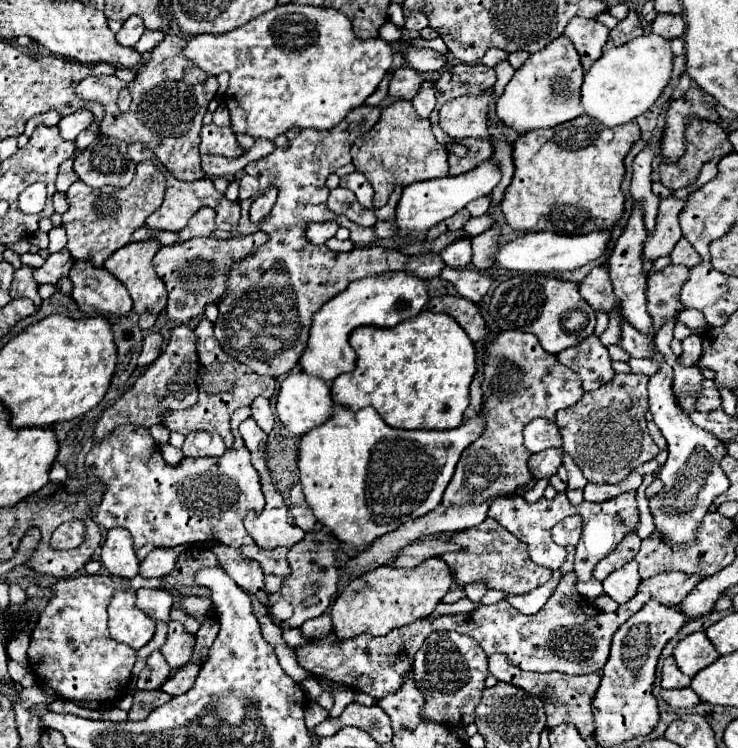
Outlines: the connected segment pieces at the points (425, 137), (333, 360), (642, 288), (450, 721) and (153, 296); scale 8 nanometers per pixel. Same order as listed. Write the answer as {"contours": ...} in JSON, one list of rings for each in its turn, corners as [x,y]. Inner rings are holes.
{"contours":[[[[398,100],[382,110],[380,122],[352,146],[352,164],[374,188],[374,208],[382,208],[396,186],[448,176],[448,150],[436,142],[430,120],[416,114],[412,102]]],[[[384,274],[384,278],[362,278],[360,282],[348,286],[344,294],[326,302],[314,316],[306,354],[300,358],[300,368],[306,374],[318,376],[332,382],[344,372],[352,372],[356,366],[356,352],[350,348],[350,334],[360,326],[392,328],[402,320],[408,320],[424,310],[428,302],[426,282],[412,278],[410,274]]],[[[640,204],[634,206],[630,218],[628,218],[628,224],[622,232],[622,236],[618,238],[614,250],[612,250],[612,256],[608,258],[608,268],[610,268],[610,278],[612,278],[612,284],[614,284],[614,292],[616,296],[622,300],[622,316],[624,320],[628,320],[636,330],[644,332],[644,334],[650,334],[650,326],[652,326],[652,320],[648,318],[648,312],[646,312],[646,272],[644,272],[644,262],[642,262],[642,246],[644,246],[644,240],[648,236],[648,230],[644,228],[644,210]]],[[[432,632],[414,660],[414,682],[424,694],[422,720],[440,722],[454,728],[466,728],[474,722],[474,708],[484,692],[484,680],[488,676],[488,660],[484,650],[474,638],[458,632]]],[[[150,238],[150,240],[144,240],[144,242],[136,242],[136,244],[126,244],[124,248],[116,250],[106,262],[106,270],[110,274],[114,274],[128,290],[128,294],[132,296],[134,300],[134,312],[140,316],[140,328],[142,330],[148,330],[152,328],[152,324],[156,322],[158,314],[166,308],[166,300],[168,300],[168,292],[166,292],[166,286],[164,282],[158,278],[158,274],[154,272],[154,266],[152,266],[152,258],[154,254],[160,250],[160,242],[156,238]]]]}

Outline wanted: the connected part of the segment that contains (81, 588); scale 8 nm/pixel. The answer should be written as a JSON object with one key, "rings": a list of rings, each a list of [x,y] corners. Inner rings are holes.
{"rings":[[[78,576],[52,586],[54,596],[44,608],[36,630],[30,636],[28,664],[36,682],[54,690],[66,700],[116,702],[130,682],[136,650],[110,638],[106,628],[106,608],[114,594],[110,576]]]}

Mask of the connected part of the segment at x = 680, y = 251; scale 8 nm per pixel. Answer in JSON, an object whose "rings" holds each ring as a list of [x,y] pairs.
{"rings":[[[680,238],[680,242],[674,246],[670,258],[672,258],[672,264],[684,264],[688,268],[700,264],[700,254],[690,246],[690,242],[686,238]]]}

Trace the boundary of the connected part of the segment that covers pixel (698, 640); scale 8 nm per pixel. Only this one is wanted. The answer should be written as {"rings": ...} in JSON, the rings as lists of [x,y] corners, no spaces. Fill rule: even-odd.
{"rings":[[[694,632],[694,634],[686,636],[674,648],[674,660],[676,660],[678,668],[690,678],[696,672],[700,672],[702,668],[716,662],[718,658],[720,658],[720,654],[716,652],[716,648],[712,646],[712,642],[708,640],[708,636],[704,632]]]}

